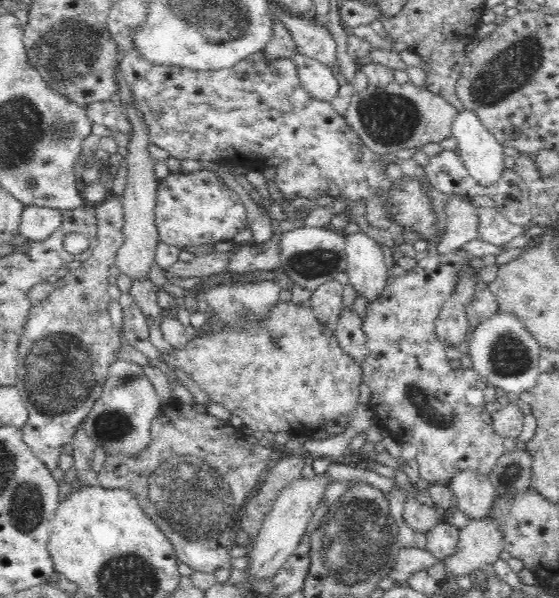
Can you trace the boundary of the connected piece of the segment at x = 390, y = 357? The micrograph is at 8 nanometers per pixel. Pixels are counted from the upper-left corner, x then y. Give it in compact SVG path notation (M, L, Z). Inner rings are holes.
M456 249L444 254L426 255L403 276L389 277L381 296L367 304L363 330L368 338L368 358L361 365L363 382L371 389L368 405L373 409L376 424L388 434L392 426L400 424L398 438L404 438L417 446L420 479L432 485L445 485L462 470L490 475L498 460L506 454L503 438L493 427L482 420L486 404L497 401L495 387L476 374L473 368L454 370L446 357L445 347L436 337L435 324L442 306L454 293L454 288L466 280L466 276L481 274L486 264L482 258L467 250Z

